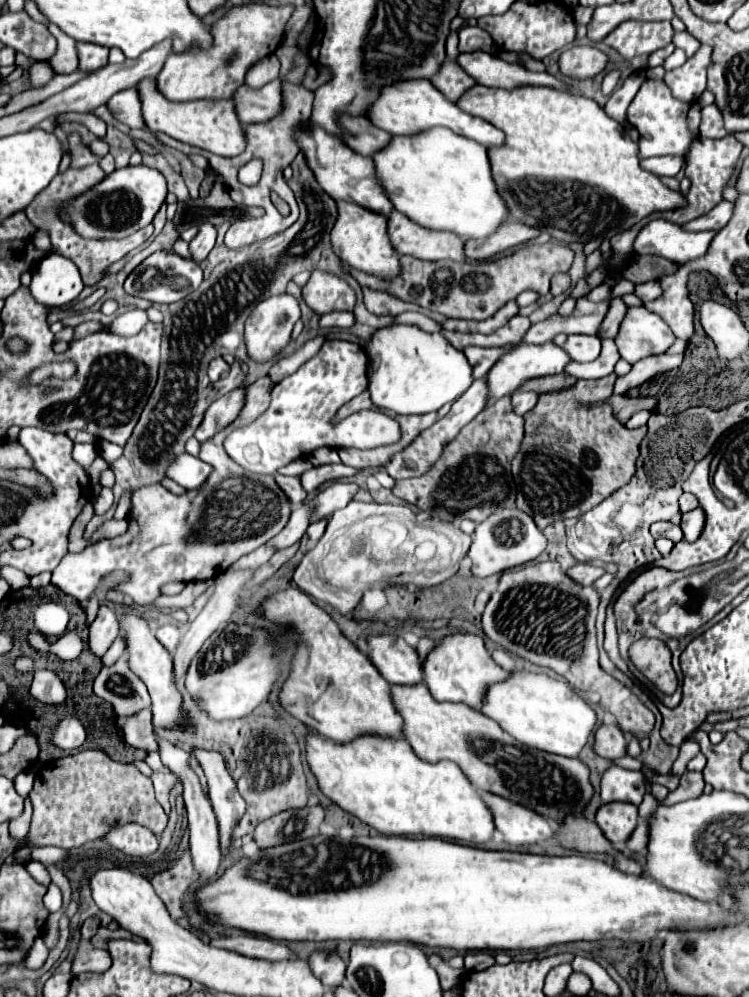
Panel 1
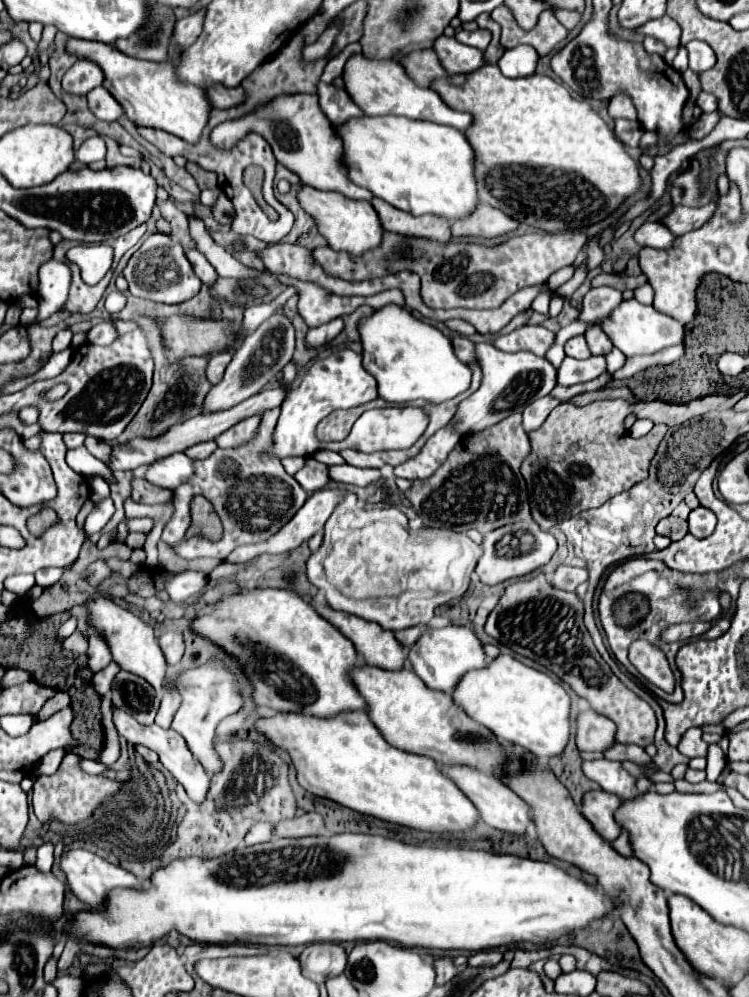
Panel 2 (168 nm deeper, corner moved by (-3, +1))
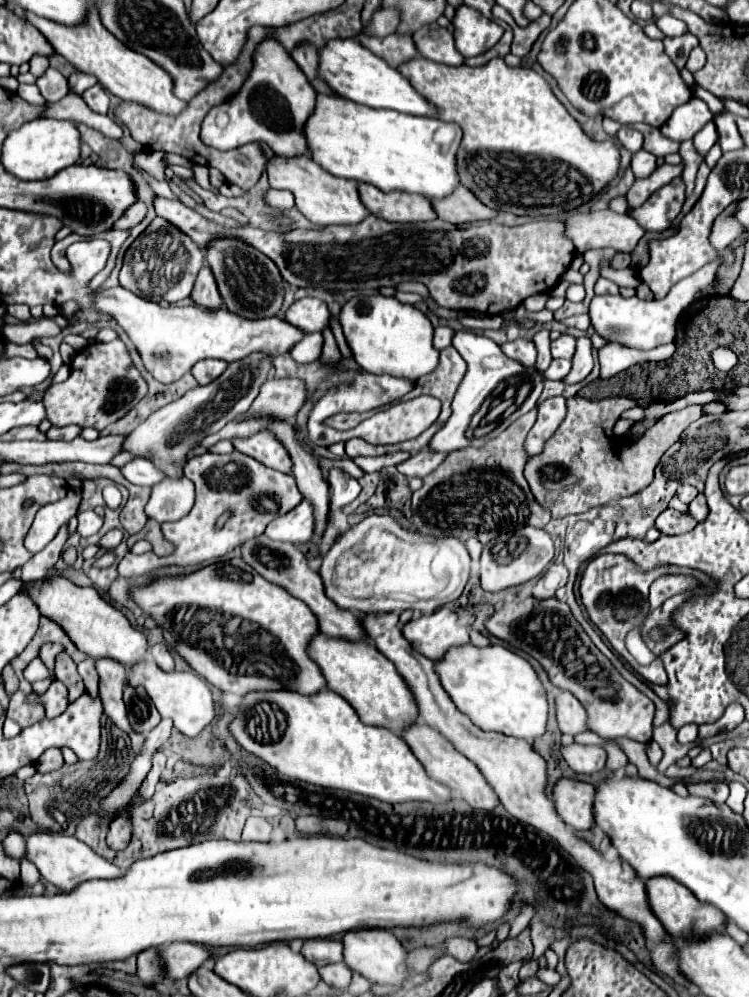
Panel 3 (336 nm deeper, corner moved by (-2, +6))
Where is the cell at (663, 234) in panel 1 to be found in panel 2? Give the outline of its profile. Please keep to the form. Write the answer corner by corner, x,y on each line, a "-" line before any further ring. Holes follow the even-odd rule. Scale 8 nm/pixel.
642,223
634,233
634,241
640,247
652,247
652,249
672,249
674,239
676,239
674,233
660,223

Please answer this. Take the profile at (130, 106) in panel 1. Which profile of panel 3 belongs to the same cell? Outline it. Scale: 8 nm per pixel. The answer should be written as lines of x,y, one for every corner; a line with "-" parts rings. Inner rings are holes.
95,84
95,86
89,88
87,92
83,92
81,98
87,102
87,106
89,106
93,112
107,114
107,110
109,110
109,96
105,94
105,90
103,90
99,84

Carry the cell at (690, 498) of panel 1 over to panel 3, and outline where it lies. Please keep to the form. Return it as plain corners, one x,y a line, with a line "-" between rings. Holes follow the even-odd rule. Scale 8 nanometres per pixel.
687,484
681,485
676,492
676,496
685,504
689,504
698,494
694,486

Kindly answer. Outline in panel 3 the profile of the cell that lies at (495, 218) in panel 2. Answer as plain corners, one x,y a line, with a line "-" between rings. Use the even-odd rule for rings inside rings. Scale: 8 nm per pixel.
457,186
445,198
431,200
431,204
433,204
433,210
437,212
437,216
451,224
469,224
469,222
477,222
477,220
489,220
497,214
495,210
487,208
485,204
479,204
479,200
475,200
473,192
463,186

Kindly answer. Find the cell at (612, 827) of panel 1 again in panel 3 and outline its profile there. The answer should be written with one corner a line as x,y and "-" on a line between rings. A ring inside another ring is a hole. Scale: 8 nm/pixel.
559,778
551,790
555,812
571,830
593,828
593,796
595,790
591,784
573,778

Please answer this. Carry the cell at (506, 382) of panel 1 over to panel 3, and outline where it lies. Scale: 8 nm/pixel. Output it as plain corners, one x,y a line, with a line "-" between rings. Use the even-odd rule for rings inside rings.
459,330
453,336
453,346
467,362
467,374
455,392
451,418
431,438
427,446
431,452
443,452
443,454
469,446
481,448
487,438
497,436
519,416
535,408
543,390
543,376
535,368
523,368
521,364
515,364
511,358
503,356
501,348
493,340
485,336
-
479,410
483,410
481,416
477,416

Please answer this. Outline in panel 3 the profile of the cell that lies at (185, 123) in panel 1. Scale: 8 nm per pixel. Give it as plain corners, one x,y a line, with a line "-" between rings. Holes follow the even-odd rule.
91,8
87,20
83,24
77,24
77,26
57,24
53,20
39,18
39,16
35,16
33,12
27,12
27,10
25,10
25,18
49,40
49,44
55,48
57,54
67,58
77,70
95,76
103,88
107,88
111,94
119,96
121,100
133,100
133,102
139,102
147,108
163,112
163,114
179,114
183,110
185,102
179,100
171,92
171,88
173,88
171,76
165,70
161,70
155,62
147,60
143,54
137,54
137,52
129,50
127,46
123,46
101,24
95,8

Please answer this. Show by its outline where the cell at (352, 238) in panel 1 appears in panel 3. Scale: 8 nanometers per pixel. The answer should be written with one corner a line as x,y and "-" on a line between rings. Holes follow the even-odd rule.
275,154
267,162
267,176
269,176
269,186
277,188
277,190
289,190
295,196
295,206
299,208
299,212
317,226
357,224
359,220
365,220
365,216
369,214
367,208
359,200
355,180
335,178
303,154
301,156
291,156
291,158

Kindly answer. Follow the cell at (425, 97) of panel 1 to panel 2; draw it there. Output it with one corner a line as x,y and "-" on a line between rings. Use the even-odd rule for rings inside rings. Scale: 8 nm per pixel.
354,55
342,73
346,85
348,85
348,95
356,105
368,115
368,117
378,117
378,115
404,115
408,119
424,119
432,123
442,123
456,127
460,131
466,131
472,125
472,115
462,113
456,109
450,109
442,97
432,91
432,89
422,89
418,87
406,73
406,69
396,63
396,61
364,61
364,57

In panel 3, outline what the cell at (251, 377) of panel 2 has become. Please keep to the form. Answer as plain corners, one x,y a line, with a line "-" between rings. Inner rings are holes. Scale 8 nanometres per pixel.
249,356
247,360
229,364
219,380
213,380
207,386
197,386
183,398
153,412
143,424
125,436
121,452
129,452
153,462
155,468
159,468
167,478
181,478
189,454
199,446
199,442
205,436
219,432
227,422
239,420
249,410
259,394
261,384
267,380
269,368
271,360
267,360
267,356

